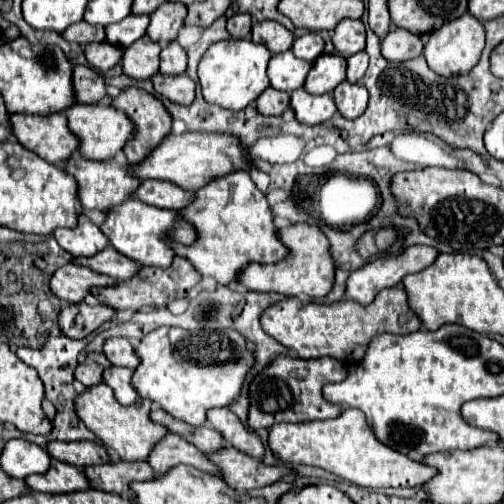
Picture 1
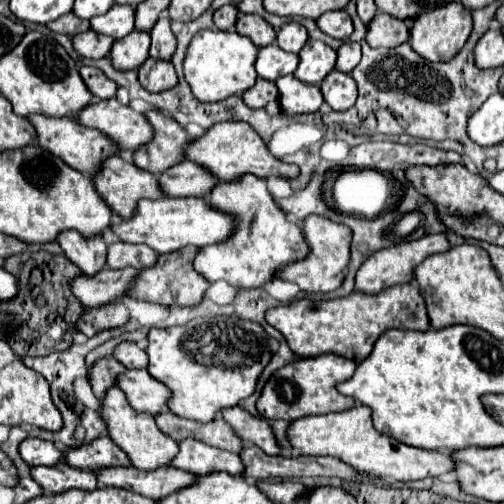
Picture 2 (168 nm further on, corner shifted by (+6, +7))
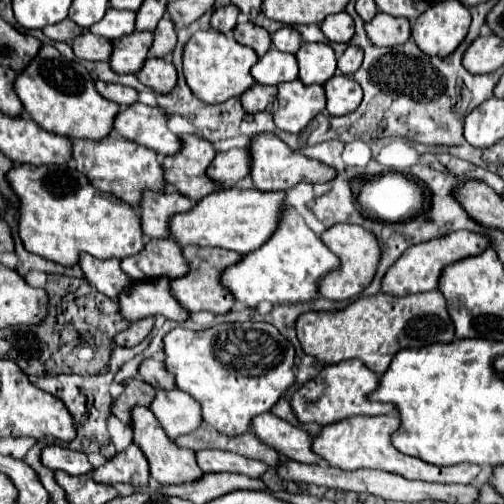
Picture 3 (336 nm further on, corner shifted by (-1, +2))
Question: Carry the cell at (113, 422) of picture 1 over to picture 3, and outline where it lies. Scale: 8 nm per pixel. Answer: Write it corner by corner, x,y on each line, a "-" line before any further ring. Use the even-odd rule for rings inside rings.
143,405
131,407
131,427
133,427
133,443
145,453
145,457
147,457
147,461
149,461
151,477
153,477
155,481
159,481
161,485
179,485
179,483
195,481
195,479
199,479
199,477
203,475
203,471
197,467
195,451
177,447
177,445
163,433
163,427
159,425
159,421
155,421
155,415
153,415
147,407
143,407

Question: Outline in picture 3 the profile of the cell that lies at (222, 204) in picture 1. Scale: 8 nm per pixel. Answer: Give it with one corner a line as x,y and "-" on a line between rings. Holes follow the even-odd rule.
285,205
275,235
271,235
261,249
251,251
243,255
241,261
229,265
221,273
221,285
247,307
257,307
261,301
269,301
271,305
301,303
315,299
319,279
337,265
337,255
323,245
323,241
305,225
303,217
291,205

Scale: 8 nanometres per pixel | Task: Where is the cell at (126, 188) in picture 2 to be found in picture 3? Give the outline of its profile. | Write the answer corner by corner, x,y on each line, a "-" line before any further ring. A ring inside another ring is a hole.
145,189
141,195
139,211
141,211
141,229
149,237
167,237
167,221
175,213
183,213
191,207
189,197
173,191
155,193

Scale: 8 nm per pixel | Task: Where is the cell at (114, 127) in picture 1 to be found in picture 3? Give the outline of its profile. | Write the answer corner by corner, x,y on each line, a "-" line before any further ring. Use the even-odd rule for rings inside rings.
133,103
115,115
113,131
129,141
153,149
163,157
173,155
181,147
179,137
167,129
161,107

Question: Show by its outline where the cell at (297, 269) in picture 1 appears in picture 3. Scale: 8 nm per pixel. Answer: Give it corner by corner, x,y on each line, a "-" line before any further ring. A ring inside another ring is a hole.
337,223
323,231
321,241
339,257
341,265
333,269
331,273
327,273
325,277
321,277
319,295
333,301
345,301
359,295
371,283
371,277
375,275
375,261
379,261
379,247
377,247
375,237
371,237
371,233
367,233
359,225

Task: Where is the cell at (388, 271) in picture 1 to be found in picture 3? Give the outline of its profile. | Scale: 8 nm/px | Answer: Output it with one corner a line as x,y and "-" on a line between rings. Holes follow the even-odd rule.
455,231
449,233
445,237
439,239
431,239
427,243
419,243
419,245
411,245
411,249
407,249
407,253
403,253
399,257
399,261
395,261
387,273
383,275
381,281
381,291
387,295
395,295
395,297
403,297
403,295
411,295
411,293
423,293
423,291
433,291
437,287
441,269
447,267
449,263
455,263
459,259
471,257
481,253
483,249
487,249
489,243
485,237
477,235
477,233
469,233
469,231

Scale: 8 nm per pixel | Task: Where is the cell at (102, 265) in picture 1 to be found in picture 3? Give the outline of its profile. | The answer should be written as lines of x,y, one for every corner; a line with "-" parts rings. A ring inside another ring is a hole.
151,239
137,255
121,259
121,269
133,281
147,281
155,277
175,279
187,273
187,261
183,261
181,249
175,241

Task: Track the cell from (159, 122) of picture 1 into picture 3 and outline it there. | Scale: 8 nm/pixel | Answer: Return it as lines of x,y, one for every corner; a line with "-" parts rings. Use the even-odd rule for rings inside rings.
181,135
181,149
175,155
165,157
161,163
165,181
177,187
179,193
191,197
193,201
199,201
199,197
217,191
215,185
203,177
213,157
215,149
207,139
197,135

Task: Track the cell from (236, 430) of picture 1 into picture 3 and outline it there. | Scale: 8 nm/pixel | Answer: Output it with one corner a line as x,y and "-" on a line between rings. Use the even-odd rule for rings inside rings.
261,413
251,421
251,431
257,435
259,441
275,449
287,459
297,463
319,463
321,459
311,451
311,437
293,427
291,423
275,417
273,413

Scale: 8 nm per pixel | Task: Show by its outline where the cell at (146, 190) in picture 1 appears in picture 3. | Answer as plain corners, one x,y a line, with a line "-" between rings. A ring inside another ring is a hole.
229,149
227,153
217,153
205,173
219,189
235,187
237,181
247,177
247,149

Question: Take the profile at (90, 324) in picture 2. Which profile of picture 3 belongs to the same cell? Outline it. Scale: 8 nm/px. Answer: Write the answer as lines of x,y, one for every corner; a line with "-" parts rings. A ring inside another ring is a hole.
153,317
133,321
133,323
129,323
129,327
125,331
121,331
113,337
113,343
121,345
121,347
133,347
133,345
141,343
149,335
151,329
153,329

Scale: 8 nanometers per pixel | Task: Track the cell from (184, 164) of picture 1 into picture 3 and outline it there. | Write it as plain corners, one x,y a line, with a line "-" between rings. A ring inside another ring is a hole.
257,133
251,137
249,145
247,145
249,157
251,157
251,181
253,187
259,191
283,191
293,187
299,181
305,183
325,183
329,179
335,177
335,171
315,159
309,159
305,155
301,155
299,151
289,149
277,135
273,133

